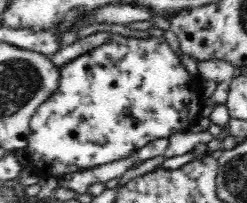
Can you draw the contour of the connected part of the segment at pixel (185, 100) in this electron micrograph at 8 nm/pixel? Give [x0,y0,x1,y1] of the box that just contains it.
[24,34,203,177]

